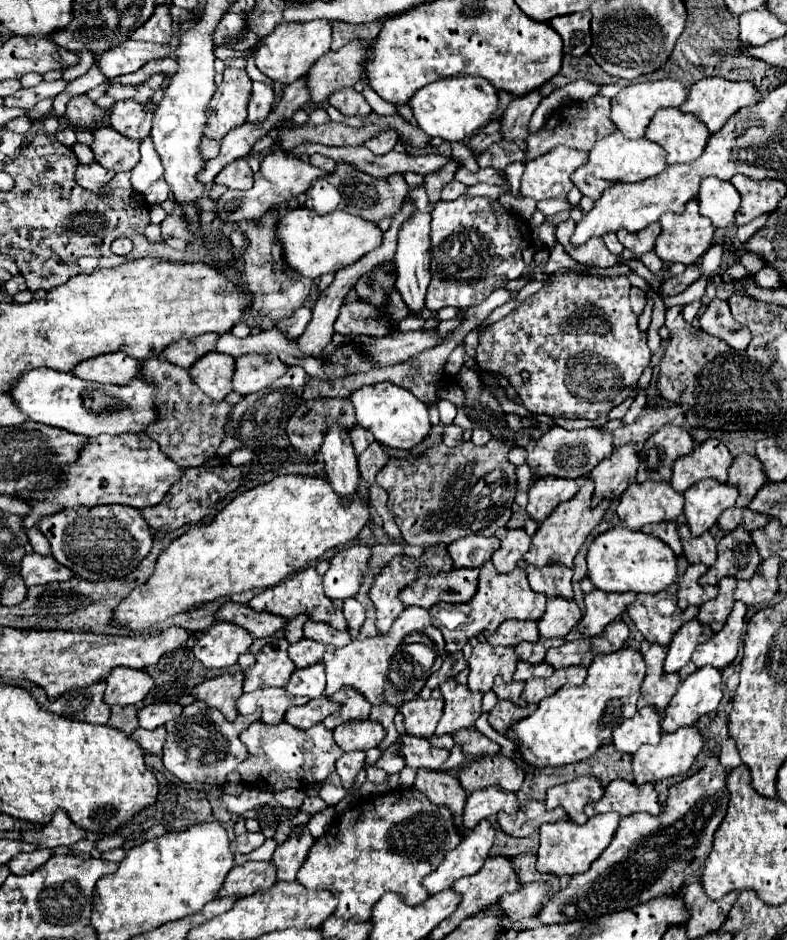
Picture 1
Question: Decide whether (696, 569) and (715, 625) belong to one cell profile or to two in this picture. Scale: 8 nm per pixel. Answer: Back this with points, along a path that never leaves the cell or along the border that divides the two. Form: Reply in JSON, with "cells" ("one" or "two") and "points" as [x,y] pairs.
{"cells":"two","points":[[698,607],[701,607],[702,605],[704,605],[705,602],[715,599],[718,596],[718,588],[716,586]]}

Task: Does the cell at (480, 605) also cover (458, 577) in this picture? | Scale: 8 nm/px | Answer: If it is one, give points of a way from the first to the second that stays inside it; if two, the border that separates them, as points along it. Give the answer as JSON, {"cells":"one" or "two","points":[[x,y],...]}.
{"cells":"two","points":[[428,611],[429,608],[439,604],[439,602],[453,604],[470,602],[478,590],[479,569]]}

